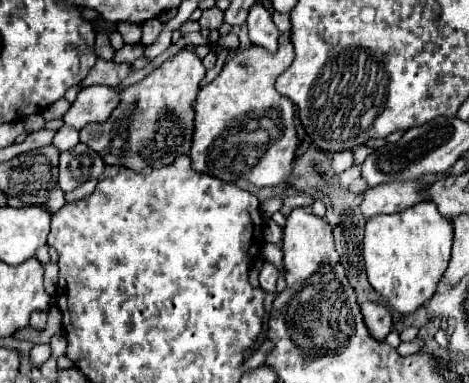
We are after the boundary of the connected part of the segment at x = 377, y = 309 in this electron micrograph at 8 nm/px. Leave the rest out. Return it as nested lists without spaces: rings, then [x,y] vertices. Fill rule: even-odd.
[[[365,302],[365,304],[361,304],[361,314],[365,318],[365,326],[367,326],[371,338],[383,340],[391,332],[391,312],[385,306]]]

